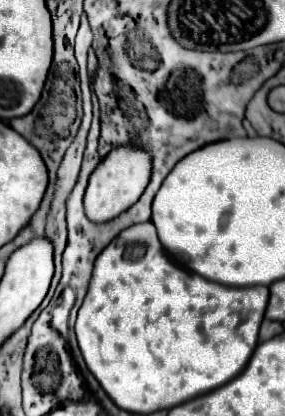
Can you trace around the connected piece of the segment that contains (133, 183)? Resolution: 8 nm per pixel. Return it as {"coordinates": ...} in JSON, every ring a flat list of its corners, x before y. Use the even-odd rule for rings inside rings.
{"coordinates":[[115,148,115,152,109,152,107,160,99,162,99,168,89,178,89,186,83,198,85,216,95,222,109,222,129,210,143,194,143,190,149,184,151,176,151,156,137,148]]}

